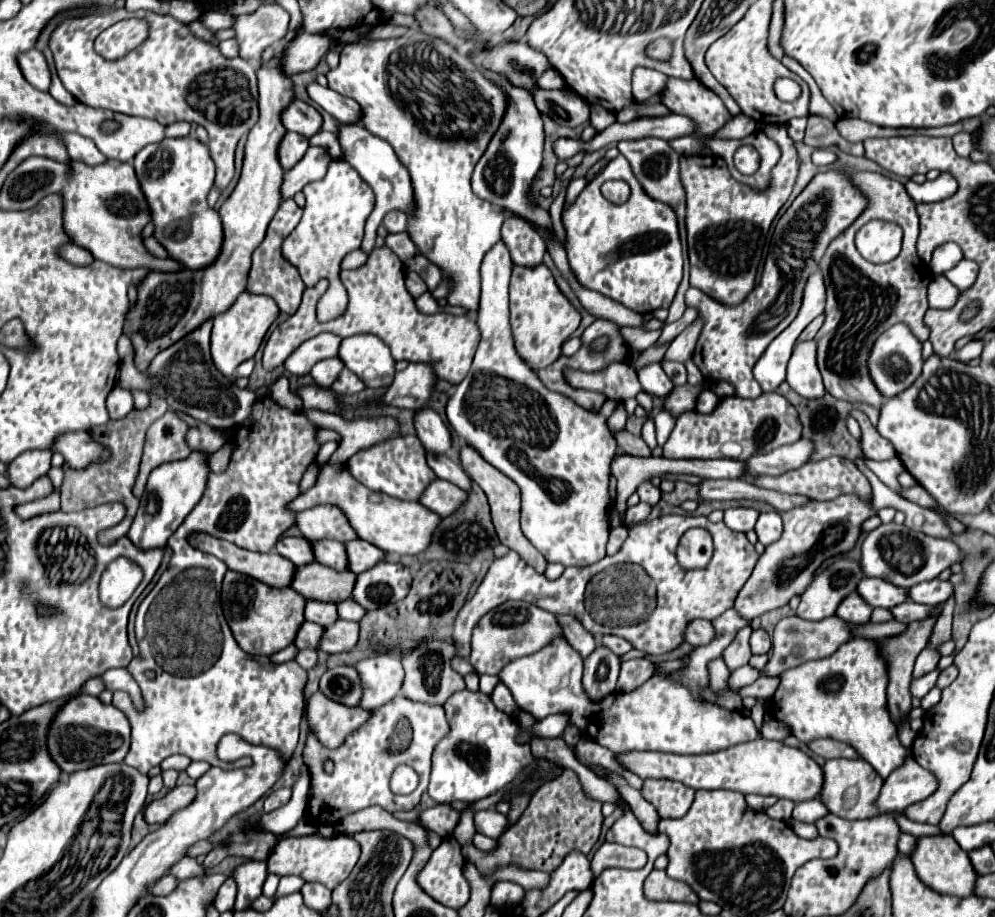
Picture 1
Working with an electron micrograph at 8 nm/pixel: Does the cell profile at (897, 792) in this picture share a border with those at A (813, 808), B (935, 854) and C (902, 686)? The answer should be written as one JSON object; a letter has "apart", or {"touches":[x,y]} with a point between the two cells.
{"A":"apart","B":"apart","C":"apart"}

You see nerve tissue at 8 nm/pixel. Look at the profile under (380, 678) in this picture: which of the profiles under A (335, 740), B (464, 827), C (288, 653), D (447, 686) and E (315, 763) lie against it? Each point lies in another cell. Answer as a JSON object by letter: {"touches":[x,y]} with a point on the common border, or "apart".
{"A":{"touches":[365,708]},"B":"apart","C":"apart","D":{"touches":[404,674]},"E":{"touches":[387,702]}}

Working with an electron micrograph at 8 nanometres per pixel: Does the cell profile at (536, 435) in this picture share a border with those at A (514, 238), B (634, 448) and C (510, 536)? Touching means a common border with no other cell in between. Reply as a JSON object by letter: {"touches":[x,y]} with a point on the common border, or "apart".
{"A":{"touches":[508,250]},"B":{"touches":[616,442]},"C":{"touches":[520,498]}}

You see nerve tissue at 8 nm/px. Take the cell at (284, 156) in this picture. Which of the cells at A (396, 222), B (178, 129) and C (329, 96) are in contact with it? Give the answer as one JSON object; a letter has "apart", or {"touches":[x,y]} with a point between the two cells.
{"A":"apart","B":"apart","C":"apart"}

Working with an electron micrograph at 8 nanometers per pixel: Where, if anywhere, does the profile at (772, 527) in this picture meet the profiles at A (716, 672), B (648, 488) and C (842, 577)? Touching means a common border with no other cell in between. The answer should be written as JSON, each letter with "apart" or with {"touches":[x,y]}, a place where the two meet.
{"A":"apart","B":"apart","C":"apart"}

